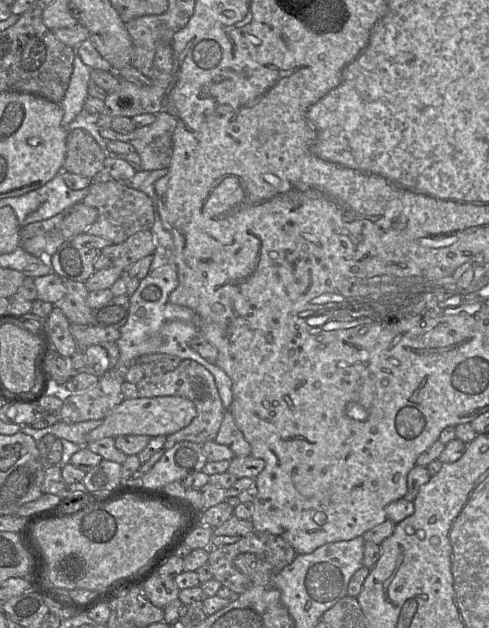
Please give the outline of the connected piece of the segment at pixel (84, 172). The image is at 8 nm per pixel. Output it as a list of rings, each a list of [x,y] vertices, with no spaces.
[[[83,129],[67,134],[63,171],[89,179],[103,170],[106,157],[95,139]]]

